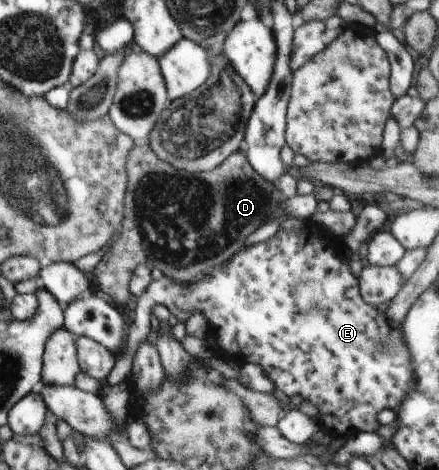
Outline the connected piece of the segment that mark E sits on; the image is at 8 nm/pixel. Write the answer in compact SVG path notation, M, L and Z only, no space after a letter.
M305 227L295 232L295 230L283 230L280 228L277 234L273 238L269 238L267 242L259 242L249 246L247 250L236 253L227 263L223 266L219 266L216 270L213 270L212 274L205 274L201 278L194 280L190 283L175 284L167 277L162 277L159 280L152 280L151 284L145 288L145 292L138 297L137 306L135 310L130 312L130 324L128 327L128 334L126 339L126 346L124 352L117 355L117 360L113 370L111 370L109 377L106 379L110 387L116 386L121 382L128 380L131 368L133 368L133 358L139 348L139 345L147 340L151 329L154 328L155 321L153 319L153 309L157 304L163 304L163 306L169 309L169 312L173 316L177 317L180 322L186 323L191 319L191 314L195 312L201 312L205 316L207 323L210 327L211 334L215 335L219 341L219 348L223 350L224 357L231 359L238 359L239 363L252 363L259 364L265 374L271 378L271 382L275 384L275 389L283 392L287 397L302 396L307 402L311 402L319 409L319 418L324 422L323 424L339 433L340 437L351 438L359 432L376 432L381 426L377 422L377 414L386 408L396 412L399 410L399 406L403 404L407 392L411 390L411 384L413 383L413 370L411 370L411 356L409 356L409 350L407 350L407 344L403 342L403 334L395 326L391 326L390 322L387 322L387 316L383 312L379 312L377 307L373 307L367 302L363 301L360 294L360 287L358 278L353 276L348 264L345 264L340 256L336 253L336 250L332 248L325 248L323 256L316 254L313 249L313 245L309 242L309 236Z

